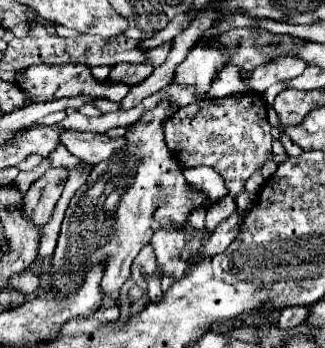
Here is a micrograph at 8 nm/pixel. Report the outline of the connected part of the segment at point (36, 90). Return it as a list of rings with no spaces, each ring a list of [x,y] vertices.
[[[63,63],[63,65],[31,65],[27,69],[23,69],[23,73],[19,73],[17,81],[19,89],[23,89],[29,97],[31,103],[47,103],[47,101],[55,101],[61,97],[101,97],[107,101],[115,101],[119,103],[131,89],[131,85],[119,85],[113,83],[109,79],[99,81],[91,75],[91,65],[83,65],[83,63]]]

